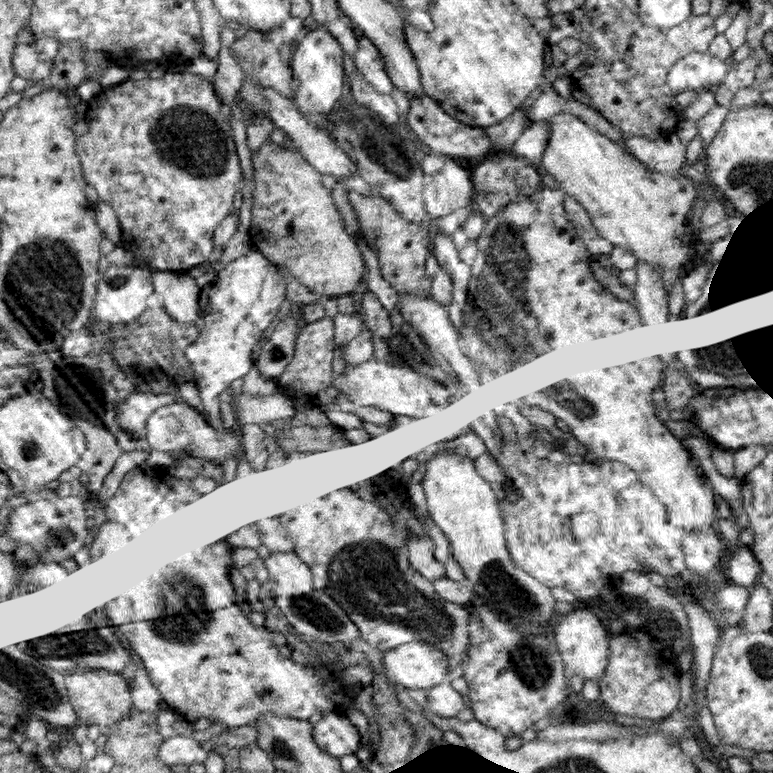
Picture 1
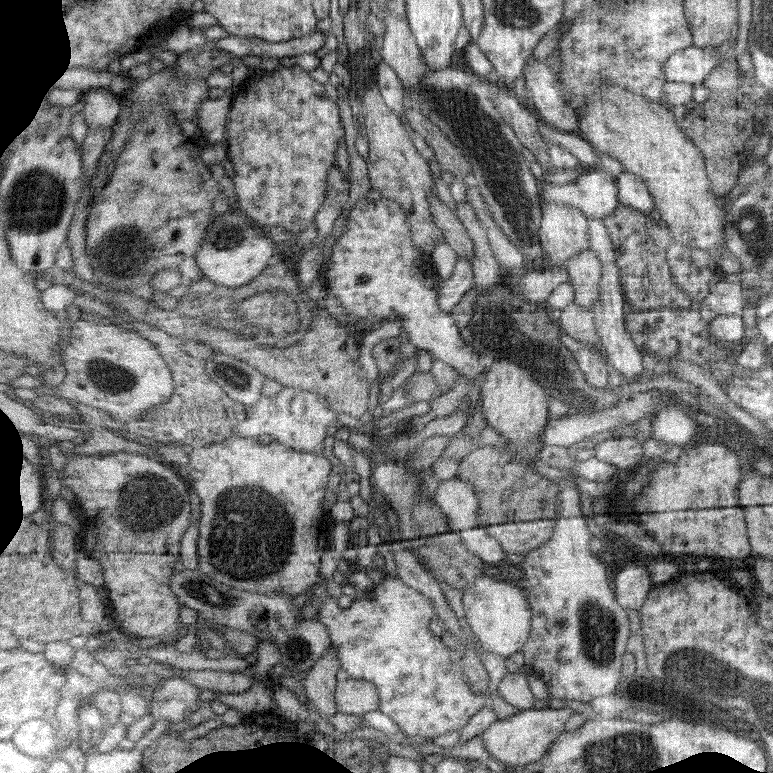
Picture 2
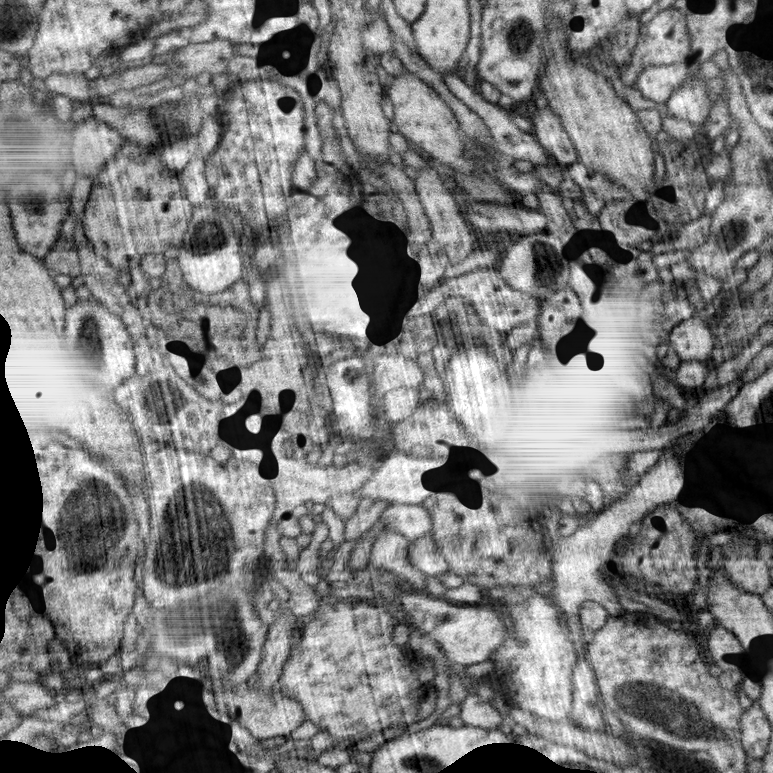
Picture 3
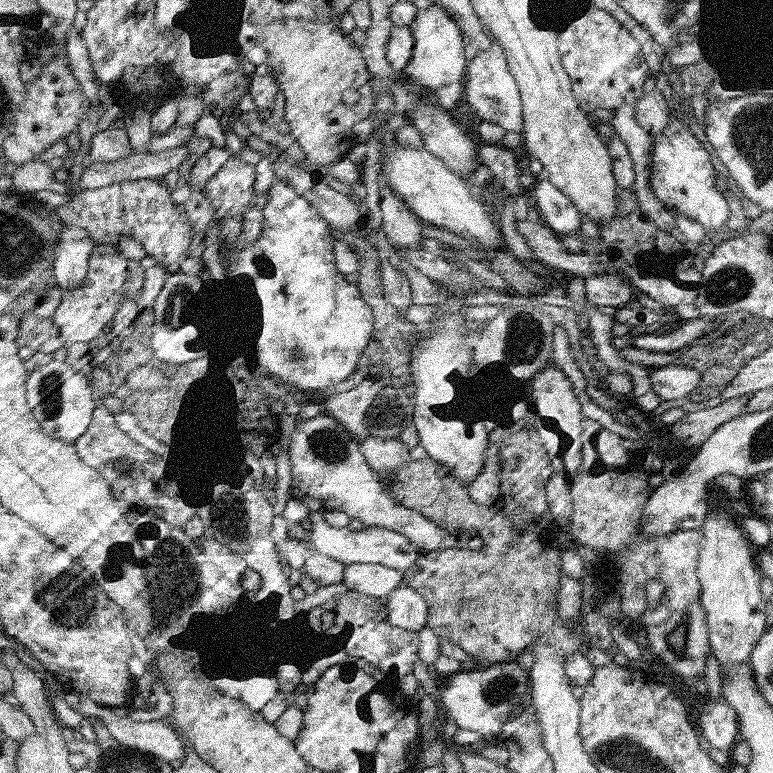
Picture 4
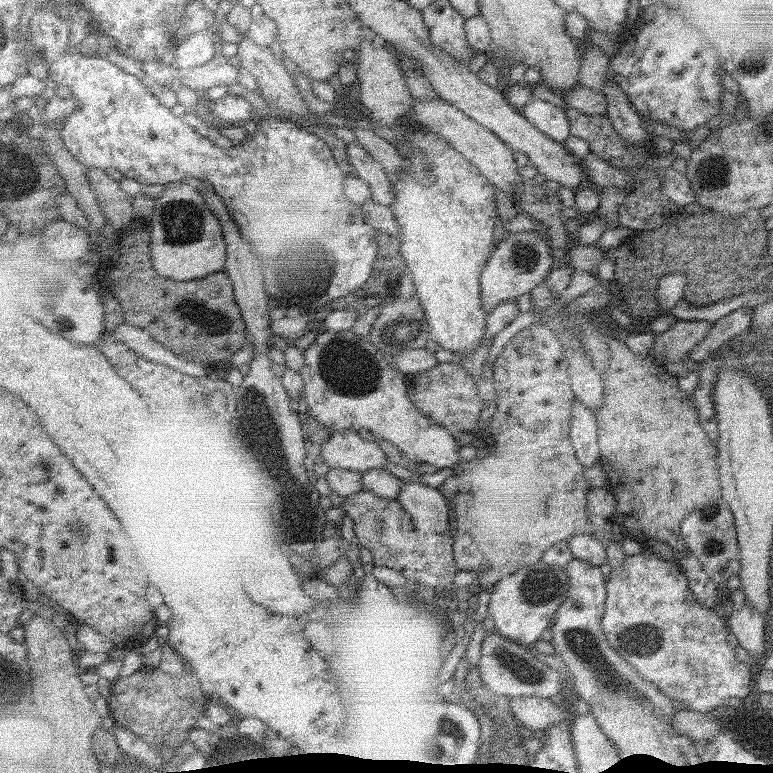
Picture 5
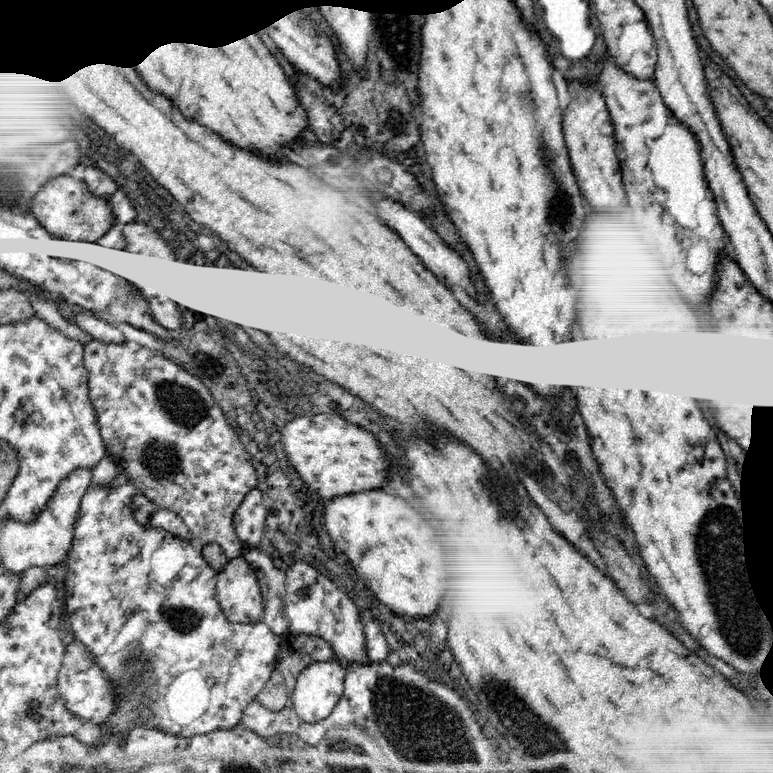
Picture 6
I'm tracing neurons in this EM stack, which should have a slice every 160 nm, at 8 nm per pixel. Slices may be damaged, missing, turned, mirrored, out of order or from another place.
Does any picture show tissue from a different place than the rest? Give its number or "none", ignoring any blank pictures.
6

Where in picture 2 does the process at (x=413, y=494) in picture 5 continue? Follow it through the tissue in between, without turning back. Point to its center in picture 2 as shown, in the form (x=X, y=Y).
(x=482, y=544)

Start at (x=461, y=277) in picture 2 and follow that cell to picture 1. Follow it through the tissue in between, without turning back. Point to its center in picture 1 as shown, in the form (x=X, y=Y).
(x=312, y=371)

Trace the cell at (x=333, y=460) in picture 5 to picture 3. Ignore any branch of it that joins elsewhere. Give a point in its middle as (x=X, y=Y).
(x=414, y=481)

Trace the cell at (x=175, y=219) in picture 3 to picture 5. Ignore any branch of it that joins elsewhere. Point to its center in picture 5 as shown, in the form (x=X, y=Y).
(x=63, y=243)

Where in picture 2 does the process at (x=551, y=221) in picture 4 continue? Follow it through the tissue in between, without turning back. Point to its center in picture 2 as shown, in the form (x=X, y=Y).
(x=561, y=115)

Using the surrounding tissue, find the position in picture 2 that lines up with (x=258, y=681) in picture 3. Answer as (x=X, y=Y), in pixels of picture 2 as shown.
(x=321, y=656)

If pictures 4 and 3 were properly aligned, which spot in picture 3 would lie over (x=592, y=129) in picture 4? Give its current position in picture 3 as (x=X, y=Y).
(x=600, y=66)

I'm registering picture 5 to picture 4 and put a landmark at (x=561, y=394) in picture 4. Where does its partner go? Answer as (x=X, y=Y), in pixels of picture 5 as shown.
(x=565, y=303)

